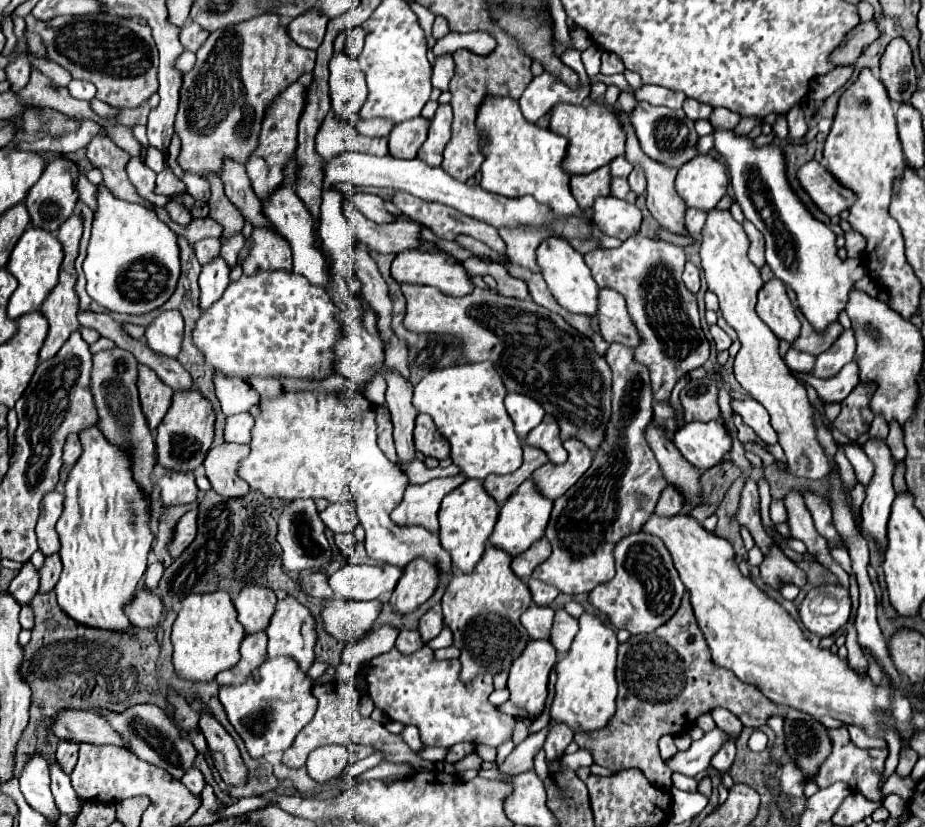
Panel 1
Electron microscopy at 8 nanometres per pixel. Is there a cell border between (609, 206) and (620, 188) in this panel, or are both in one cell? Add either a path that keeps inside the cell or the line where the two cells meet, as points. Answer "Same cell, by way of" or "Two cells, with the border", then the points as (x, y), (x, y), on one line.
Two cells, with the border (611, 195), (616, 196), (621, 200), (625, 200), (625, 202), (635, 203)

